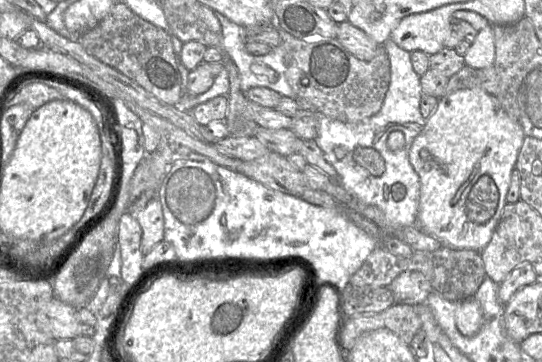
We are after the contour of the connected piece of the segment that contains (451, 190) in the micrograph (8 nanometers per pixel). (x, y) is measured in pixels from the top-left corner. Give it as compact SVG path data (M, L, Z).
M460 89L447 96L439 98L436 111L431 117L426 119L424 128L414 139L409 150L409 162L418 174L420 181L420 198L417 211L417 226L419 229L437 240L441 246L457 250L475 250L481 252L490 242L501 219L503 209L507 204L506 196L511 183L512 173L525 136L526 135L520 124L509 117L499 103L497 97L482 89Z

